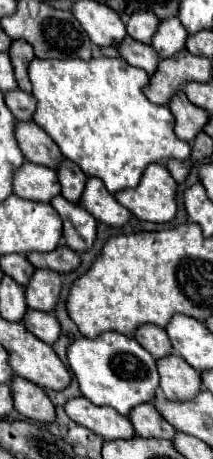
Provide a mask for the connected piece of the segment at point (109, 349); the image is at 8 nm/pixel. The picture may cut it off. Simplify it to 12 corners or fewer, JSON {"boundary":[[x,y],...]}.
{"boundary":[[120,332],[80,338],[82,396],[128,416],[160,386],[156,360]]}

